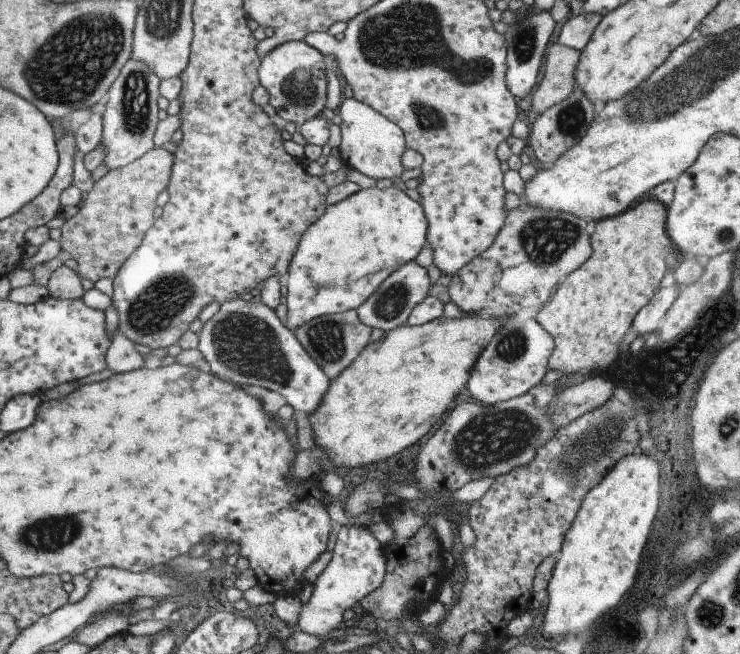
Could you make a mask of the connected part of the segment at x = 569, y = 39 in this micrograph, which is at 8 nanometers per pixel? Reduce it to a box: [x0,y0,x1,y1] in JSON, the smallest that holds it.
[557,14,603,52]

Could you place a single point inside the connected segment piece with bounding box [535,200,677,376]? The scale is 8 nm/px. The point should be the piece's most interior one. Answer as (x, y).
(587, 316)

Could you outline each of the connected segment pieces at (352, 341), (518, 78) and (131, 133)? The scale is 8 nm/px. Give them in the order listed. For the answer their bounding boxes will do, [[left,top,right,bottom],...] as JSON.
[[295,310,373,380],[503,12,557,98],[103,58,161,170]]

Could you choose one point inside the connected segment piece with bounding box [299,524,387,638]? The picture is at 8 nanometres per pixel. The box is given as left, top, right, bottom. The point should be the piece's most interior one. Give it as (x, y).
(359, 567)

